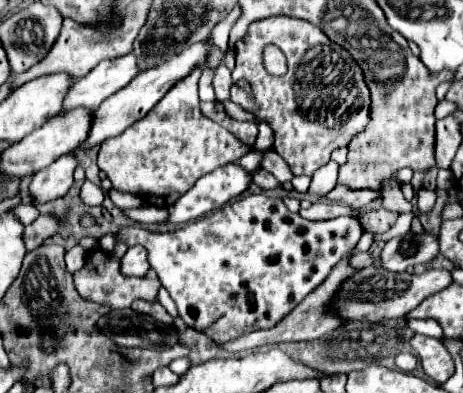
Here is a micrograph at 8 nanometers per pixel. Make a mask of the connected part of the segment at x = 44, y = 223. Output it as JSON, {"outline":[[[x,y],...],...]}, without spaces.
{"outline":[[[40,214],[36,222],[26,226],[23,233],[25,247],[28,250],[38,248],[47,238],[52,238],[60,230],[62,222],[54,214]]]}

